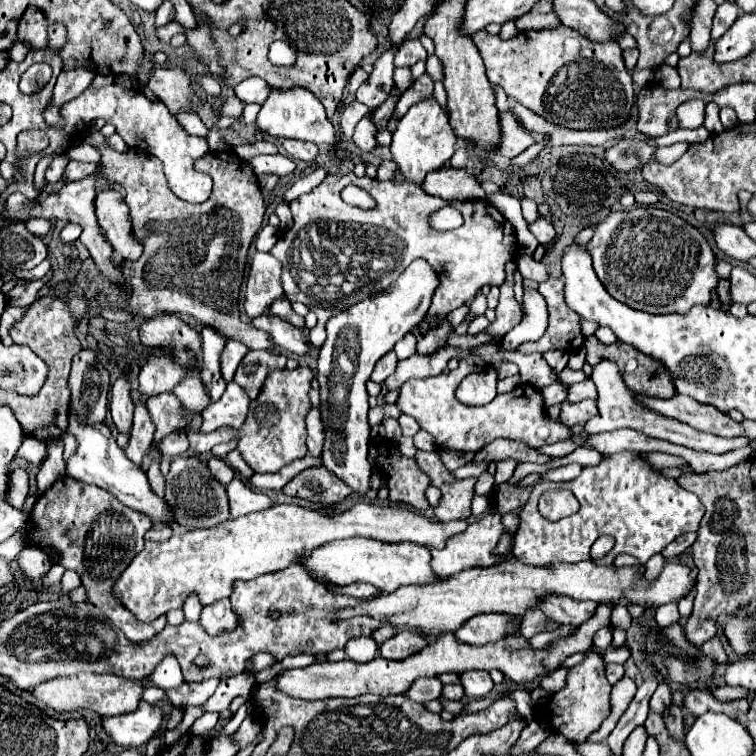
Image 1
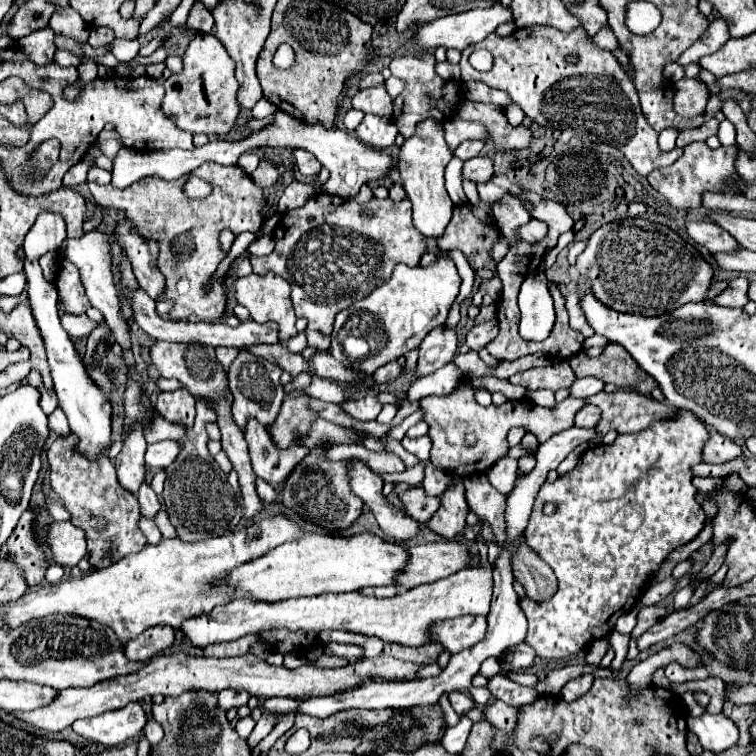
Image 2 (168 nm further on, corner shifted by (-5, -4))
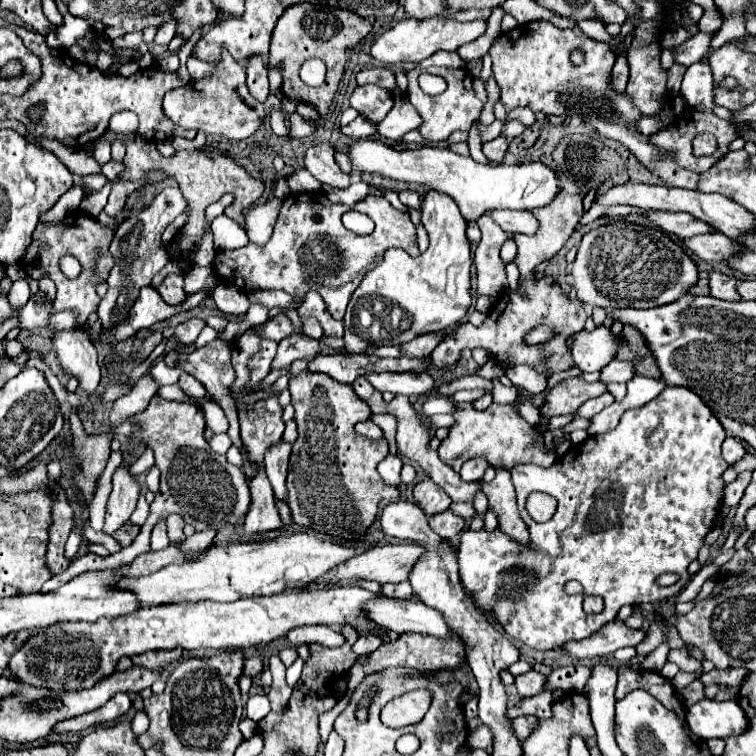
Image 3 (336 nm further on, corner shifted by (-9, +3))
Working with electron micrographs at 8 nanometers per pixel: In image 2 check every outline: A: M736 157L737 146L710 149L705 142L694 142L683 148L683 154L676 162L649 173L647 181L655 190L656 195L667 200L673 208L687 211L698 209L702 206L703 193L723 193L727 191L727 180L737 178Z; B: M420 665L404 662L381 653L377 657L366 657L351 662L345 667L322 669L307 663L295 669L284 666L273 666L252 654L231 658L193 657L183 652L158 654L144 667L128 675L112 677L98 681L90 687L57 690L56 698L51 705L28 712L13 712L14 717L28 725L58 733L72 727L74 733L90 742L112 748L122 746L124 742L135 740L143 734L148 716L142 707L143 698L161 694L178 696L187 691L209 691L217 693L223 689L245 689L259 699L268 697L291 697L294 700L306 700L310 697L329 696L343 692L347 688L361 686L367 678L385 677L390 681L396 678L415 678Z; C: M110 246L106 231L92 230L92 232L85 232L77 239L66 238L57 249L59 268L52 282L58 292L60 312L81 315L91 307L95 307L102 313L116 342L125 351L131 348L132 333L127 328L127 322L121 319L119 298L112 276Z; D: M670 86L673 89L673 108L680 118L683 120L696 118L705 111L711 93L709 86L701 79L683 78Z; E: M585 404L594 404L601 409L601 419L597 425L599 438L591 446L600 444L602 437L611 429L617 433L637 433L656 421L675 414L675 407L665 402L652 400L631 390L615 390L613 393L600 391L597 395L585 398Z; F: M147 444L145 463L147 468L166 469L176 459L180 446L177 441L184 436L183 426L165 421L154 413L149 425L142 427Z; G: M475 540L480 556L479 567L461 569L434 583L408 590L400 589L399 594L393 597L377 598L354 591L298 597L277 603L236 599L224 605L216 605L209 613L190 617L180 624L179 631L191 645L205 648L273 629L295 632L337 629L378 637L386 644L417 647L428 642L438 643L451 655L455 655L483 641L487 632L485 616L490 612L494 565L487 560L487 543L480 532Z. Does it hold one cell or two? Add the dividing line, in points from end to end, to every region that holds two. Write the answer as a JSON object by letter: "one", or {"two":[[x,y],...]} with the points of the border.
{"A":"one","B":{"two":[[141,703],[136,700],[130,701],[119,708],[80,718],[70,725]]},"C":{"two":[[58,257],[69,260],[78,269],[78,276],[85,297],[91,306]]},"D":"one","E":"one","F":{"two":[[176,442],[173,439],[163,439],[147,444]]},"G":{"two":[[484,616],[463,615],[435,622],[429,628],[430,641]]}}

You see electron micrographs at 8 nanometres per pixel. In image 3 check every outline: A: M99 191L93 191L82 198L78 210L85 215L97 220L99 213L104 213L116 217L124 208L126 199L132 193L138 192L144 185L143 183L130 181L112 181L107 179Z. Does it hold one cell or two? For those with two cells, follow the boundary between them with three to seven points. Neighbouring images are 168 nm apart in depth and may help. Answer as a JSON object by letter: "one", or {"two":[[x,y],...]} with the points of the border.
{"A":{"two":[[113,181],[107,196],[107,202],[102,208],[103,210]]}}

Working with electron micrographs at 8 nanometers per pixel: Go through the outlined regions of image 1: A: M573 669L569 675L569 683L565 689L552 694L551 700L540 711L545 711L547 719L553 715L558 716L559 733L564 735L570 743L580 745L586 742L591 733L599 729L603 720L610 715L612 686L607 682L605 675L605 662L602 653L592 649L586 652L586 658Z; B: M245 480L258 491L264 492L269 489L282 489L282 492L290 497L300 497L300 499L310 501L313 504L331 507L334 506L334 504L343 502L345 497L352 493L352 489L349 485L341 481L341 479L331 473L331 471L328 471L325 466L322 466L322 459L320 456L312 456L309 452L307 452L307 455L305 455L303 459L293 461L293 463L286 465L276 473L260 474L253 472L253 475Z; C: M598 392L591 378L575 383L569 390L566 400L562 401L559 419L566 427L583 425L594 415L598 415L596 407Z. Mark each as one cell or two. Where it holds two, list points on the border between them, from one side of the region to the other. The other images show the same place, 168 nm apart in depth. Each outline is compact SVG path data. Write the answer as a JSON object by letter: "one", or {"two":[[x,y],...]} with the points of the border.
{"A":"one","B":{"two":[[321,466],[315,465],[304,468],[282,488]]},"C":{"two":[[566,400],[575,402],[588,397],[595,400]]}}

